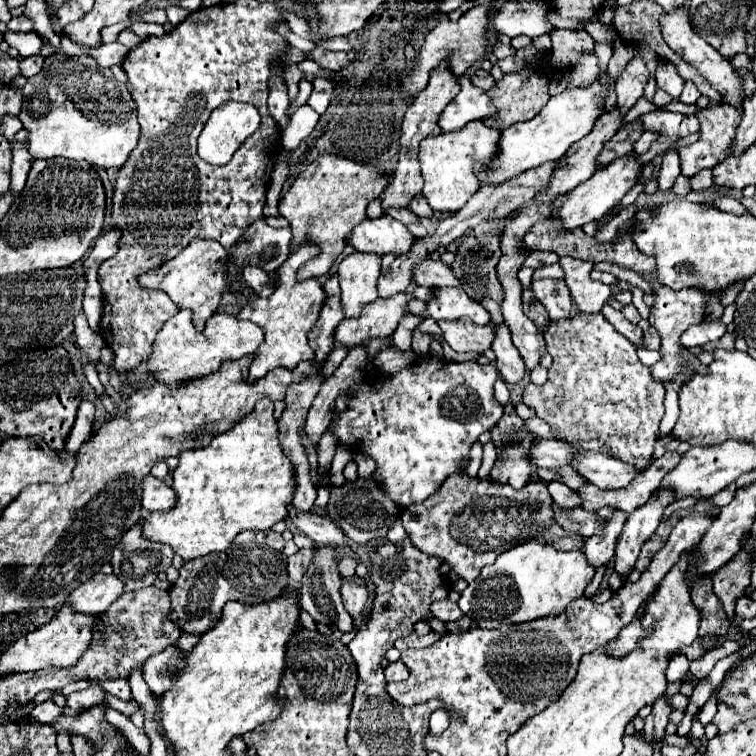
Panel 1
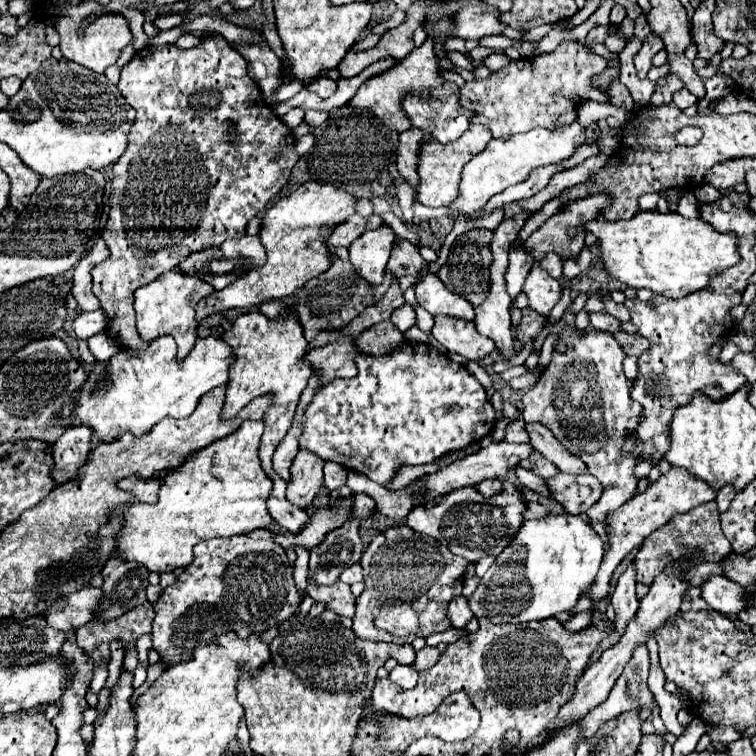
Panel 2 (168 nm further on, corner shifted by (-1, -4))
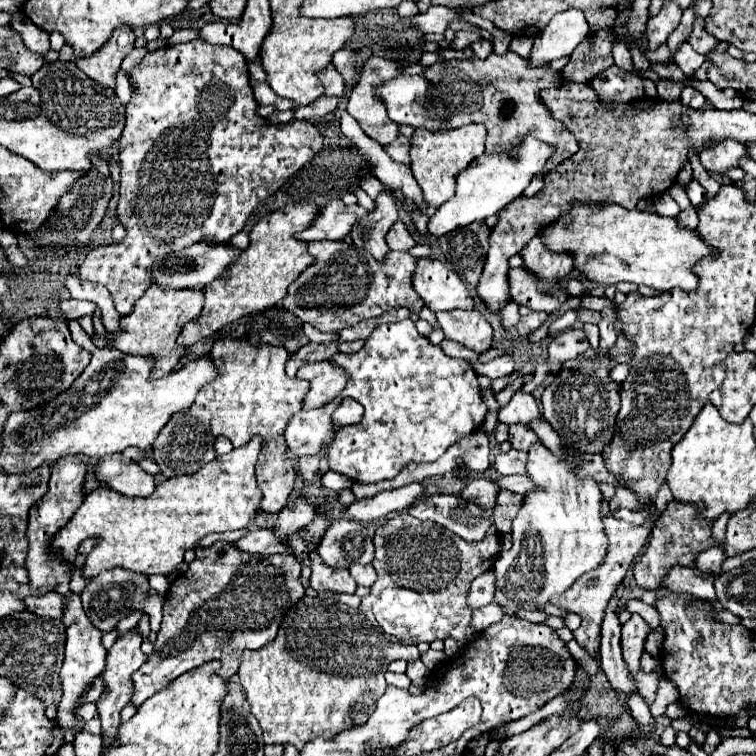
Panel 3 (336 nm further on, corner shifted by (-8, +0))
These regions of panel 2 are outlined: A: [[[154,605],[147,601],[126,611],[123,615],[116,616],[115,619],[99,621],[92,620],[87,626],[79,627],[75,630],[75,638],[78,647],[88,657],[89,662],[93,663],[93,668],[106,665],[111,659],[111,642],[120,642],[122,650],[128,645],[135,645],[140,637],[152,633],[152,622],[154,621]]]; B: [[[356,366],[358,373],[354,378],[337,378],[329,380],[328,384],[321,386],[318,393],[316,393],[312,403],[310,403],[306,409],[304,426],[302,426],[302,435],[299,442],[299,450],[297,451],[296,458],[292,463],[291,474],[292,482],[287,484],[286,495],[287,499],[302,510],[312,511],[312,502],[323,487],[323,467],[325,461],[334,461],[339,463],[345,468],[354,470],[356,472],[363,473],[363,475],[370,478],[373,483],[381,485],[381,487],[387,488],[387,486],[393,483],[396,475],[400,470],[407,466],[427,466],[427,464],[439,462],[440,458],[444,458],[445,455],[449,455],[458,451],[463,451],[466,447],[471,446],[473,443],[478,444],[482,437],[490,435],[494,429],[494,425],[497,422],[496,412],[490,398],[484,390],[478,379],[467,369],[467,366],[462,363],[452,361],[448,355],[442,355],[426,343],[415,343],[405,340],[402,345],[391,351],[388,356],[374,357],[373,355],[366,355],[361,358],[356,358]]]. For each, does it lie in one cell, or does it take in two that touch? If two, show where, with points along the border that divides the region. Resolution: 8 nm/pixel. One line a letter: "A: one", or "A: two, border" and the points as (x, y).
A: one
B: two, border (299, 450), (302, 448), (312, 450), (324, 462)

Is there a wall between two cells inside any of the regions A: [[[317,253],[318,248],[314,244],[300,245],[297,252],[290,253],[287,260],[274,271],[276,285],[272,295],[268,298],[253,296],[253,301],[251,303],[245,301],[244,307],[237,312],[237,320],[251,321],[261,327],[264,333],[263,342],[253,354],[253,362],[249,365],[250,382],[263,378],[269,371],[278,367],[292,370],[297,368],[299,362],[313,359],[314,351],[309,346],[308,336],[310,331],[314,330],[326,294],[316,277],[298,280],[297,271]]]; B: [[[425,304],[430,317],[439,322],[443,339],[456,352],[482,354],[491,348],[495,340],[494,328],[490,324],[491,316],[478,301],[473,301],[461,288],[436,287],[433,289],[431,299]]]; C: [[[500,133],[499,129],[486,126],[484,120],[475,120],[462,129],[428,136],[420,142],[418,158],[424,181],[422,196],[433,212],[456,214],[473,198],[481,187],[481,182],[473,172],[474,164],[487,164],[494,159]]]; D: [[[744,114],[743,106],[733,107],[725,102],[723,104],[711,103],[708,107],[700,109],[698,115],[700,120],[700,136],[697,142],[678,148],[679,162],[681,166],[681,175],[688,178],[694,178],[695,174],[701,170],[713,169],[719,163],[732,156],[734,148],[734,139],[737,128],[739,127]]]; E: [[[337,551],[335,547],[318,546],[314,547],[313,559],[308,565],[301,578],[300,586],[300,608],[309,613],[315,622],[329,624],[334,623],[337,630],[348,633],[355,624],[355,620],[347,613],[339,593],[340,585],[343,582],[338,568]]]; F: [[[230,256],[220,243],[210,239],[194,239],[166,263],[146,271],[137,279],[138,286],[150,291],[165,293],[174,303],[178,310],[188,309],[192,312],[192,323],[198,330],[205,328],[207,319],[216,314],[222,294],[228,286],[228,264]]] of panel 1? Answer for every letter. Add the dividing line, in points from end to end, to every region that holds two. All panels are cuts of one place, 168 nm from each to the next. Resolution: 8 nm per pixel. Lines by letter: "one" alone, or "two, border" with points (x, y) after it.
A: one
B: two, border (438, 321), (441, 319), (468, 317), (477, 324), (489, 324)
C: one
D: one
E: one
F: one

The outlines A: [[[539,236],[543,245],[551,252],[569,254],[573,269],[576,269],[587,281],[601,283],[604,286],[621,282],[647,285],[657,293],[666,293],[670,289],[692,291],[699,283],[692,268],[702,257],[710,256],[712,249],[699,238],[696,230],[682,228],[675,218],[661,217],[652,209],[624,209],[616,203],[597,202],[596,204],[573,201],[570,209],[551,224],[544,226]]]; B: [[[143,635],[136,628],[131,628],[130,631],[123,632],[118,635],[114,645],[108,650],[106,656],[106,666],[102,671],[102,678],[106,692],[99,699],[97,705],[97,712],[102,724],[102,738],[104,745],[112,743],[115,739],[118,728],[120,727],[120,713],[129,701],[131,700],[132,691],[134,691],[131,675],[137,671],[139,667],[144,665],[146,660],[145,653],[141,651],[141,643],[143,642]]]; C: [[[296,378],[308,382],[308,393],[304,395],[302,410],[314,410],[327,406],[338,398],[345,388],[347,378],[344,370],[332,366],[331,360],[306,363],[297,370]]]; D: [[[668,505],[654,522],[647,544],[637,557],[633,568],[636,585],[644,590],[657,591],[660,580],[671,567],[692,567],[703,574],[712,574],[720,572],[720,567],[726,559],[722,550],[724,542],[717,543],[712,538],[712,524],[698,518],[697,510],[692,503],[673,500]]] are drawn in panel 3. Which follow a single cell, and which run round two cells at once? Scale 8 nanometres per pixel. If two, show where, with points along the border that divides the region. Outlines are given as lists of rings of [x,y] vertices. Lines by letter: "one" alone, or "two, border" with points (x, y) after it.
A: one
B: one
C: one
D: two, border (721, 548), (713, 545), (701, 550), (694, 557), (694, 567)

